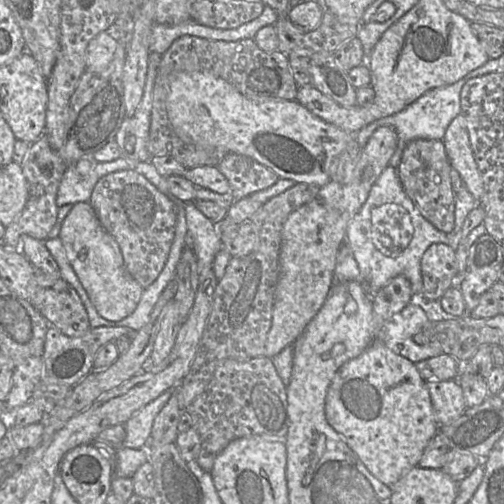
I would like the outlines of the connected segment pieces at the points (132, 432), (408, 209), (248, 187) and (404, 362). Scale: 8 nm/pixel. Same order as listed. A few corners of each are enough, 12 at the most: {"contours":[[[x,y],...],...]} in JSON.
{"contours":[[[175,388],[162,393],[123,424],[123,448],[149,444],[154,419]],[[388,166],[344,244],[371,298],[396,276],[414,297],[421,258],[450,235]],[[236,153],[217,168],[235,201],[268,189],[271,169]],[[378,337],[325,416],[391,488],[439,431],[416,365]]]}

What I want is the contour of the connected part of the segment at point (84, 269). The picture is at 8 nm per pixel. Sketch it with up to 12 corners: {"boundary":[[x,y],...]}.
{"boundary":[[88,202],[59,234],[101,317],[120,321],[144,288]]}

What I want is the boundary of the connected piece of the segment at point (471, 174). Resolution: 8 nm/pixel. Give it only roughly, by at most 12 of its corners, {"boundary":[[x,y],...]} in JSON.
{"boundary":[[458,115],[442,139],[452,168],[479,202],[483,180],[465,118]]}

